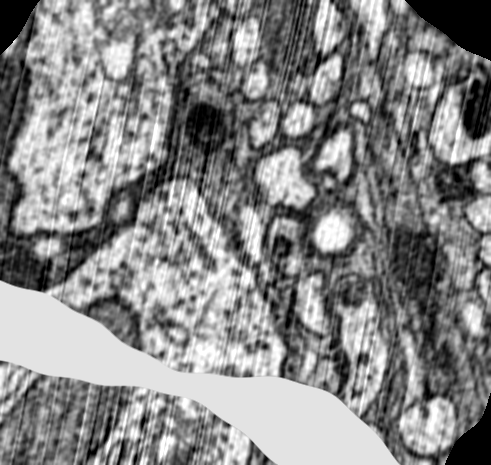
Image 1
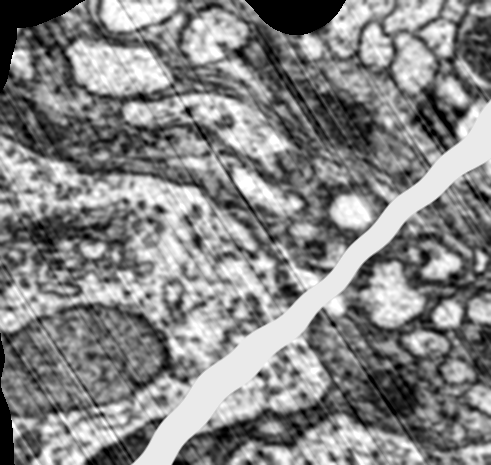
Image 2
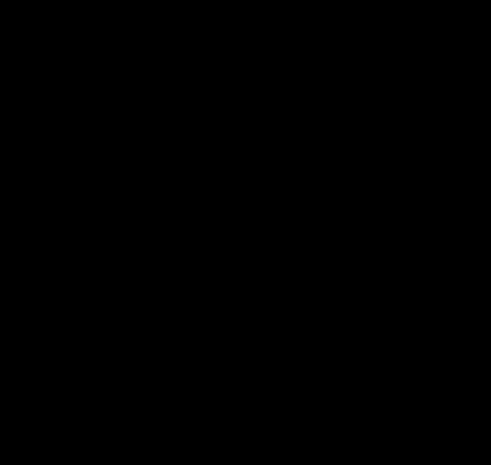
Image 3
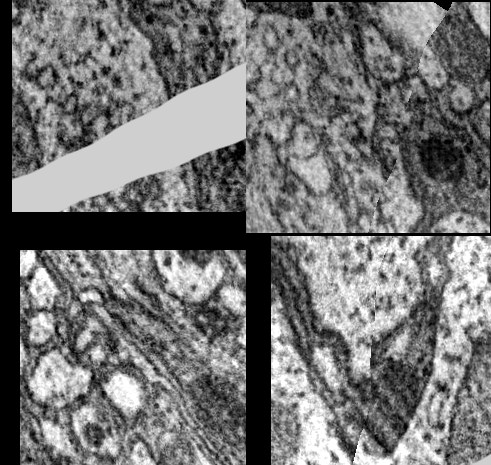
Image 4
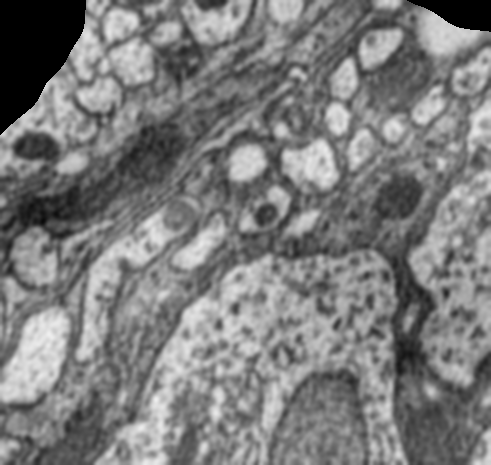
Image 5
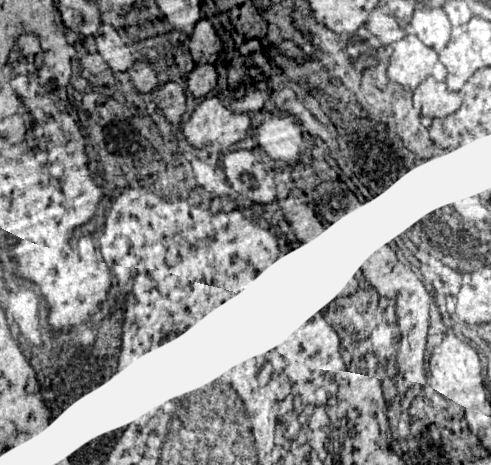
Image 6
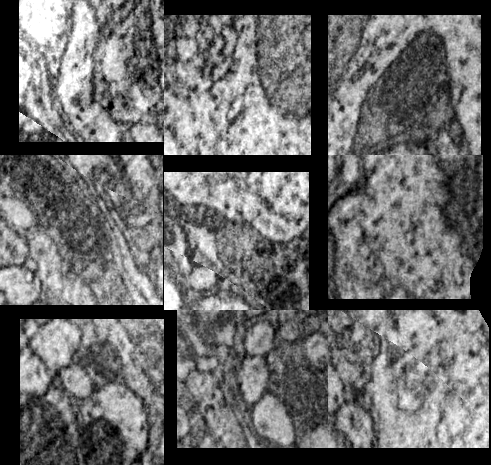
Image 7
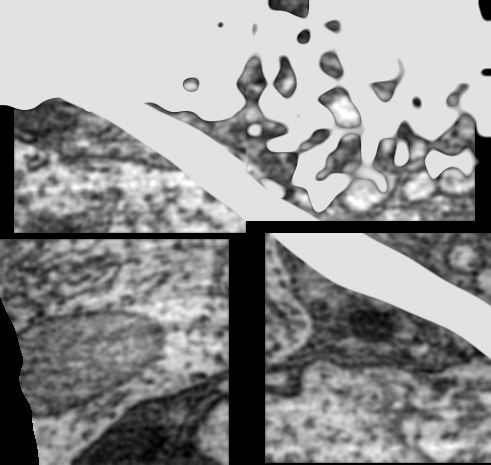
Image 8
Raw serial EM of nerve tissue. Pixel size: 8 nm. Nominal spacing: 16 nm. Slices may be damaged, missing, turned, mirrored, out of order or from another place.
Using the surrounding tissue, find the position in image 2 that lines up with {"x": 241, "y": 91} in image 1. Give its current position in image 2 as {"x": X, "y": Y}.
{"x": 444, "y": 381}

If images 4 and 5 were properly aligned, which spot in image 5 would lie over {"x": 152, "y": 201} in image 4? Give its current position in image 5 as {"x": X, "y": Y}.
{"x": 180, "y": 421}

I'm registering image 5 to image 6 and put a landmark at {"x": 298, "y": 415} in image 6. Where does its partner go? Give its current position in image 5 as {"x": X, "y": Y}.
{"x": 240, "y": 391}

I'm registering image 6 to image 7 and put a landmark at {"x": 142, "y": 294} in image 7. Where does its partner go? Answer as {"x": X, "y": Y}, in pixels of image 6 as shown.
{"x": 313, "y": 115}

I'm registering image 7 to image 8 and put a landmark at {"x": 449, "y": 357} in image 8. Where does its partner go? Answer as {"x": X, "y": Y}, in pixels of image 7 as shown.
{"x": 367, "y": 360}

